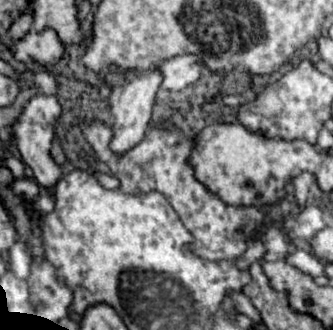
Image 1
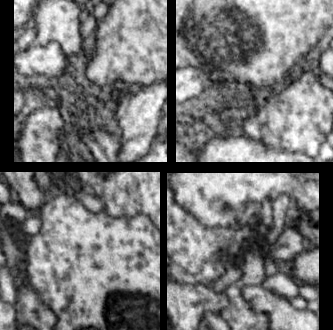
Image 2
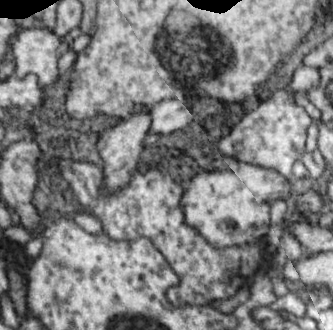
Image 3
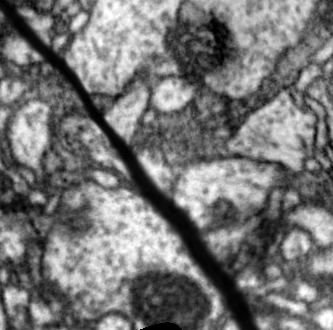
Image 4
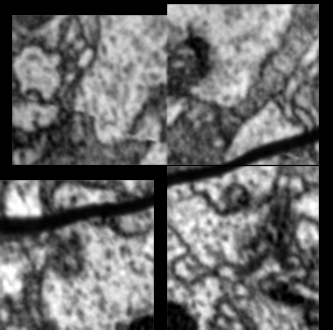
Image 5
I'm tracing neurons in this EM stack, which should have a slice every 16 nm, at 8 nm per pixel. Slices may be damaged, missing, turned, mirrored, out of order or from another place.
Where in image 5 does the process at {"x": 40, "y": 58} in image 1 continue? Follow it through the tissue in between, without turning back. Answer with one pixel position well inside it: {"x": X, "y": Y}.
{"x": 28, "y": 115}

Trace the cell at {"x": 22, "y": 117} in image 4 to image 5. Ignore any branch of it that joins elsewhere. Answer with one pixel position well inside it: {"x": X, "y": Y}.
{"x": 23, "y": 205}

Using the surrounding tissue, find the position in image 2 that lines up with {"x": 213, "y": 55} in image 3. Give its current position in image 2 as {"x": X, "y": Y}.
{"x": 241, "y": 38}

